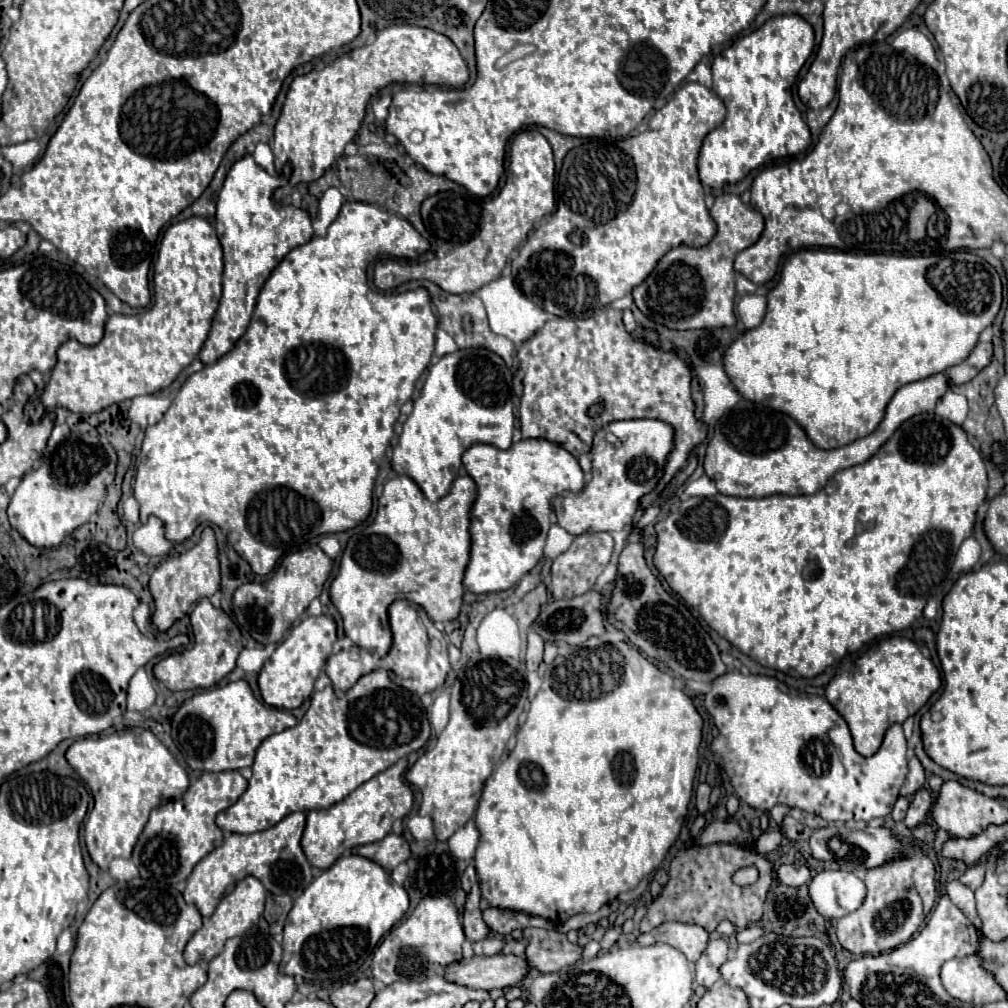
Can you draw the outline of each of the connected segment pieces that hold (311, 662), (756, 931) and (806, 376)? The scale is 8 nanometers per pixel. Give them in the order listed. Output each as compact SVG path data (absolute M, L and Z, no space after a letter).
M327 615L307 616L291 628L287 638L277 646L259 674L259 688L265 704L279 710L293 710L311 696L313 684L333 650L333 642L337 640L335 632L335 622Z
M751 926L751 928L745 928L745 930L737 932L737 942L753 942L753 940L757 940L757 938L763 936L763 934L765 934L763 928Z
M821 247L801 249L793 252L785 260L779 284L767 294L767 314L765 314L763 322L757 328L747 330L735 342L731 342L731 346L727 348L727 354L723 354L723 368L727 372L731 384L735 386L735 390L745 400L769 406L773 410L779 410L779 412L795 418L795 422L799 422L799 426L803 426L803 430L807 430L807 438L811 438L811 442L815 446L819 446L823 450L833 450L833 448L851 444L853 440L871 434L883 420L885 406L889 404L889 400L901 386L929 378L933 374L945 372L947 368L951 368L955 364L961 364L971 354L973 346L977 344L981 330L991 326L993 318L997 316L997 312L1001 308L1001 300L1003 300L1003 296L1001 296L999 274L995 272L995 268L989 262L985 262L983 258L979 258L971 252L957 250L957 252L945 252L939 256L935 254L903 256L903 254L869 252L857 254L857 252Z

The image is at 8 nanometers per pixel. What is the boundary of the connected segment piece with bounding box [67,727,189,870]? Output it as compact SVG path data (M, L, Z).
M142 727L126 728L110 735L92 735L75 740L67 750L67 762L87 782L94 800L93 809L84 824L84 839L91 860L101 870L107 870L113 858L131 858L133 846L149 820L151 808L159 806L163 800L181 798L189 786L185 768L177 764L173 754L159 742L157 736L153 736L151 730Z

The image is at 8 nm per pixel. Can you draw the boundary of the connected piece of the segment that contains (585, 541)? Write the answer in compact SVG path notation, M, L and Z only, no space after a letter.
M593 532L593 534L575 536L571 548L553 560L553 566L551 566L551 576L553 576L551 594L553 594L553 598L555 600L575 598L579 594L585 594L587 590L591 590L597 576L609 564L611 554L613 554L613 538L609 532Z

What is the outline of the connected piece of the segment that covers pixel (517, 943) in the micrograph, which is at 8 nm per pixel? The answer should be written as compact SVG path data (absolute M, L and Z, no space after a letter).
M509 938L509 940L505 942L505 946L503 946L501 952L503 952L503 954L517 954L517 956L521 956L521 954L525 952L525 944L527 944L525 940L511 940L511 938Z

